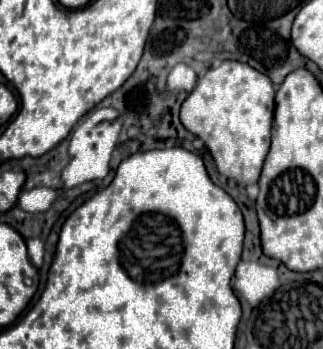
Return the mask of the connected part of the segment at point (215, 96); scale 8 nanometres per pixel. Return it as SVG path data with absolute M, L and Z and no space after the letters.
M224 61L218 67L210 67L196 83L192 93L186 97L180 109L180 121L182 125L200 137L208 151L214 157L214 163L218 171L226 177L238 179L242 175L242 185L258 183L262 163L268 155L270 149L270 127L272 127L272 117L274 117L274 87L272 81L256 71L250 65L244 65L240 61Z

